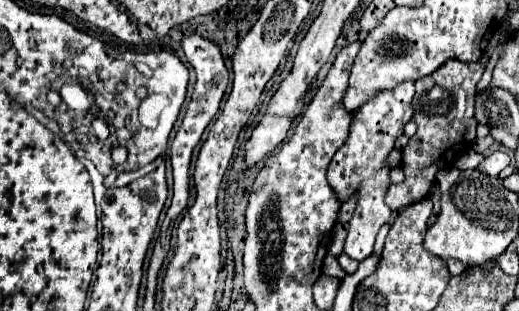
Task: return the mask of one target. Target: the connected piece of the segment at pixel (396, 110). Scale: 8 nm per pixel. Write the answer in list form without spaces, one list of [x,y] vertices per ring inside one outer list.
[[[401,82],[395,90],[381,90],[371,102],[365,102],[355,110],[355,122],[351,122],[351,134],[347,136],[347,146],[341,146],[327,168],[327,182],[335,190],[335,196],[342,203],[347,202],[353,194],[359,194],[353,218],[349,220],[347,238],[343,244],[343,254],[353,260],[363,260],[371,254],[375,236],[383,224],[389,222],[391,210],[385,206],[383,198],[387,188],[391,186],[387,166],[387,156],[395,148],[395,140],[403,134],[405,124],[413,118],[413,100],[415,84]]]

